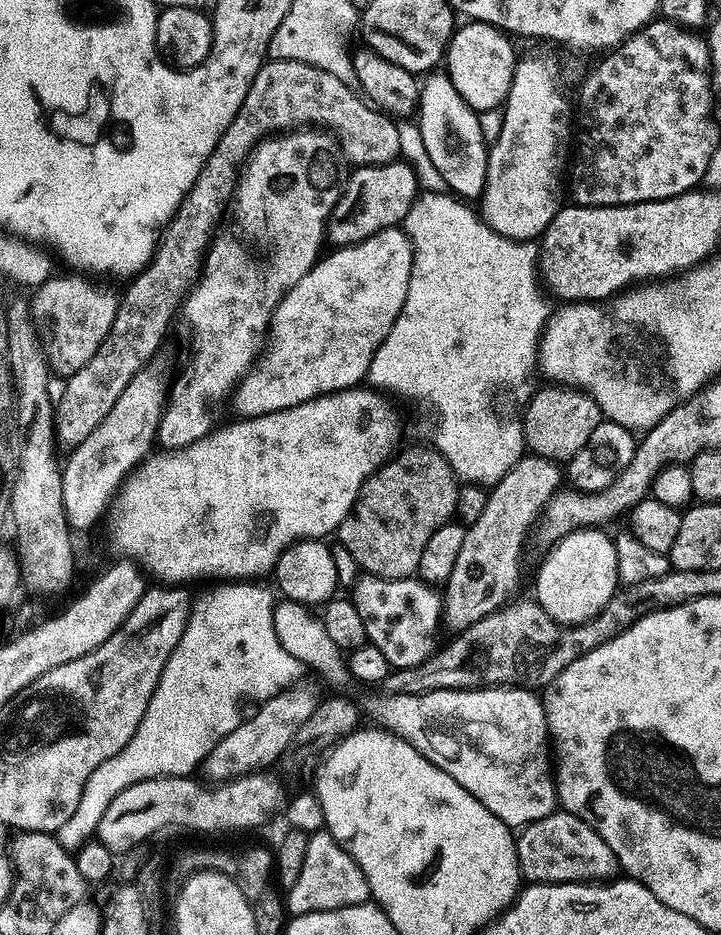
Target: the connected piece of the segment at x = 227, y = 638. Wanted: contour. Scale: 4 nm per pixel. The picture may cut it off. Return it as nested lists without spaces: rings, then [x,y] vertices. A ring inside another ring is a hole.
[[[226,582],[222,588],[216,588],[202,600],[197,599],[192,605],[192,612],[186,622],[186,630],[182,630],[182,638],[178,638],[178,646],[170,654],[166,666],[160,675],[158,686],[146,706],[146,714],[142,714],[142,722],[138,722],[138,730],[118,750],[114,758],[106,758],[90,778],[86,778],[86,786],[82,790],[82,798],[78,798],[78,806],[74,814],[62,822],[62,826],[54,833],[62,847],[75,850],[93,837],[99,819],[106,813],[114,798],[133,786],[136,782],[158,779],[162,776],[193,775],[195,768],[203,765],[204,759],[239,726],[244,704],[251,700],[263,702],[274,698],[280,692],[287,692],[297,683],[300,675],[306,672],[303,664],[286,652],[278,638],[275,626],[277,598],[272,597],[271,587],[263,588],[260,582]]]

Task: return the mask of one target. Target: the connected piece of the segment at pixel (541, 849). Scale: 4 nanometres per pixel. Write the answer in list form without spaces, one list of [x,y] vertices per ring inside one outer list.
[[[563,810],[527,825],[516,836],[516,853],[521,877],[538,884],[604,882],[618,872],[614,850],[582,818]]]

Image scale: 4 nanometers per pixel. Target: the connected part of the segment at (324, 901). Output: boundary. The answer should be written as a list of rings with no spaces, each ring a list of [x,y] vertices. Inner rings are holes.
[[[328,831],[313,832],[308,836],[306,858],[298,882],[286,892],[286,908],[292,916],[305,916],[311,912],[333,912],[365,903],[369,899],[368,883],[354,858]]]

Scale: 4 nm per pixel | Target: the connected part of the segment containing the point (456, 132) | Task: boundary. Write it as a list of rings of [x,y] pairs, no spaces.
[[[432,74],[423,81],[420,90],[418,117],[420,116],[420,140],[432,168],[444,179],[443,187],[460,198],[484,195],[488,170],[489,145],[485,143],[479,115],[454,90],[447,74]]]

